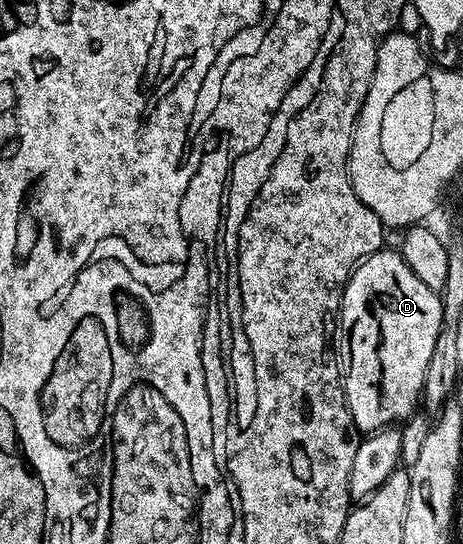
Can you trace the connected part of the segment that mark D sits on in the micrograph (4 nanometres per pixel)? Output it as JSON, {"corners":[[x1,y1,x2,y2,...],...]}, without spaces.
{"corners":[[383,247,355,267,354,274,350,276,350,281,346,285,346,290,342,296,340,316,336,321,336,345,338,341,338,353,340,356,346,357,346,373,344,369,344,380,340,386,342,394,346,397,346,406,356,423,359,434,369,435,377,432,379,429,397,426,416,413,420,402,423,400,422,388,424,387,425,376,428,372,429,359,432,357,437,336,440,334,441,319,441,296,432,287,428,287,428,283,420,283,420,279,416,279,416,275,412,275,412,267,408,267,408,263,404,263,401,252,394,250,393,253,389,247]]}

